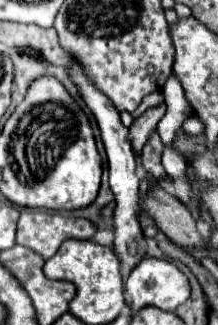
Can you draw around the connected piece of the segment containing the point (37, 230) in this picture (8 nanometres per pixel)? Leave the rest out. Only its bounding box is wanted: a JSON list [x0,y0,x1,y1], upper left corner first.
[17,211,95,259]

